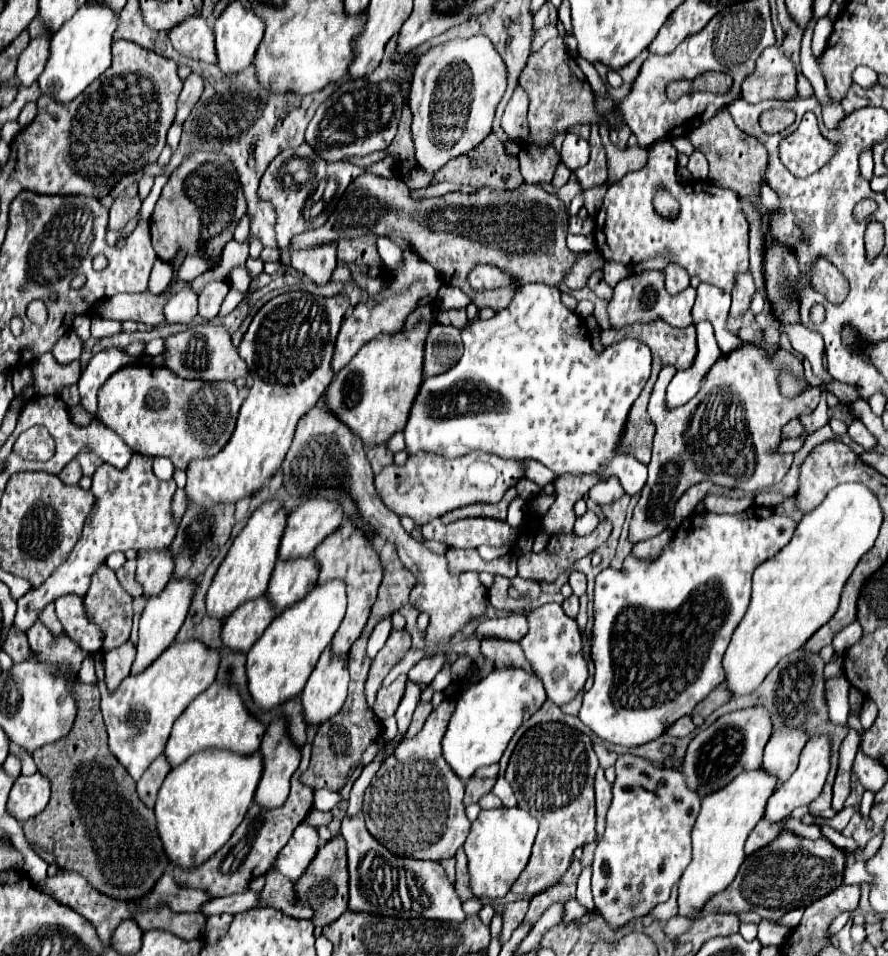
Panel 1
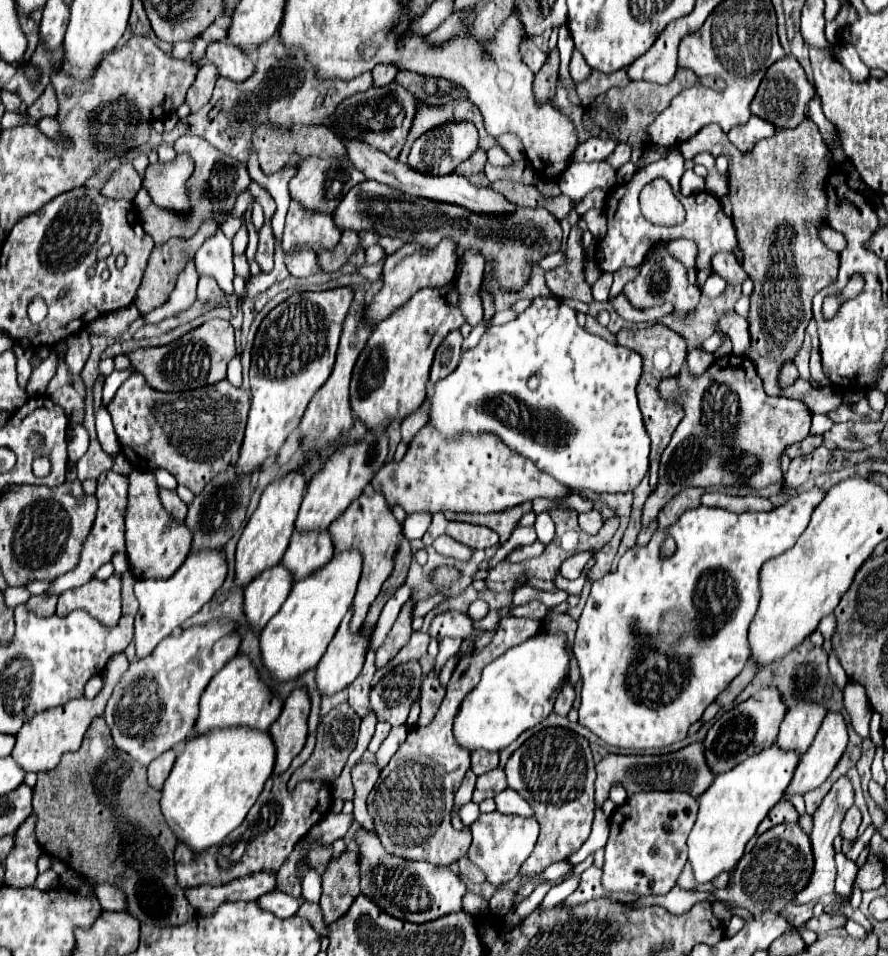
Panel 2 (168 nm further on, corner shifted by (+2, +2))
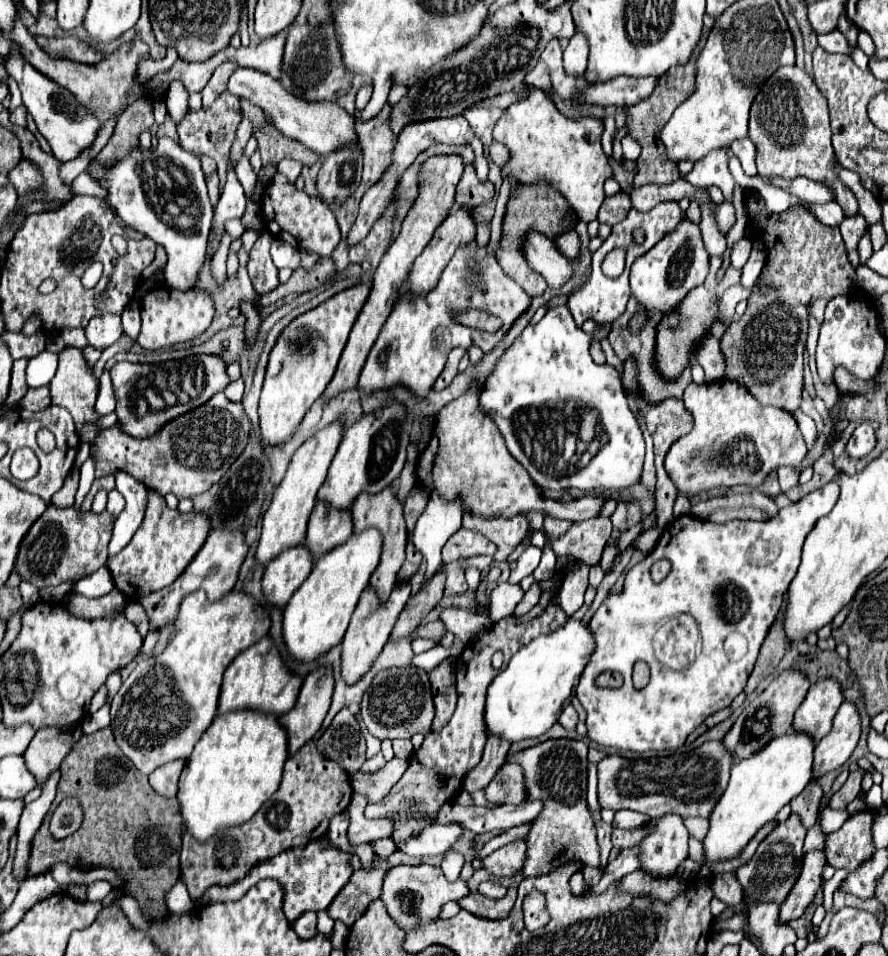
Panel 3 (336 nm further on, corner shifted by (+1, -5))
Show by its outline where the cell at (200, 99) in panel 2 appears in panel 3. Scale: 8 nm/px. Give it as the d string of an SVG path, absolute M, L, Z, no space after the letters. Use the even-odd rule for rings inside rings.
M225 62L225 64L221 64L221 66L213 72L213 76L209 78L207 86L201 90L203 108L209 108L209 106L215 102L215 98L217 98L221 92L227 90L227 80L229 80L229 76L235 72L235 68L237 68L237 64Z

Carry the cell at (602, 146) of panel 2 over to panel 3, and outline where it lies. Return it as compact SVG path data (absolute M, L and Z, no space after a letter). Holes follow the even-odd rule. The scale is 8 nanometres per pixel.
M625 136L621 140L621 148L623 148L623 156L629 160L635 160L641 154L641 146L637 146L637 142L631 136Z

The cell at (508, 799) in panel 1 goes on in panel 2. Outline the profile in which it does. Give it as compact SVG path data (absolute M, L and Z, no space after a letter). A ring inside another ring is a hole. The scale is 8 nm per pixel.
M504 789L502 793L498 793L494 797L494 801L496 801L498 811L504 815L520 815L520 817L528 817L528 819L534 817L532 807L520 795L516 795L512 789Z

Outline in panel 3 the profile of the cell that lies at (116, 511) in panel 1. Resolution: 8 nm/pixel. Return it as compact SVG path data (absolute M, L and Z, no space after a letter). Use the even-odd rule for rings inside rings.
M113 488L113 490L109 490L109 500L107 500L107 512L113 516L113 518L117 518L119 514L121 514L121 510L123 510L123 496Z

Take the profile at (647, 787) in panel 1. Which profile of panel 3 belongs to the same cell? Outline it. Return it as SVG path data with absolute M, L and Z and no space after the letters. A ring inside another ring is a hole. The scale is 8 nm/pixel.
M663 814L637 848L639 870L653 880L669 880L689 856L689 832L683 818L679 814Z

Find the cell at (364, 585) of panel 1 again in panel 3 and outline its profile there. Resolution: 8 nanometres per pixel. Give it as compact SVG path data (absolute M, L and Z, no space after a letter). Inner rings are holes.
M385 488L385 492L377 492L373 496L365 496L365 492L361 496L357 496L357 500L353 502L351 508L351 516L353 516L353 530L355 532L363 532L367 526L377 528L383 536L383 552L381 552L381 562L377 566L377 570L373 572L371 580L369 580L369 588L375 590L377 598L381 602L385 602L397 582L397 572L405 560L405 542L407 542L407 530L405 530L405 520L403 520L403 506L399 504L399 500L395 498L391 488Z

